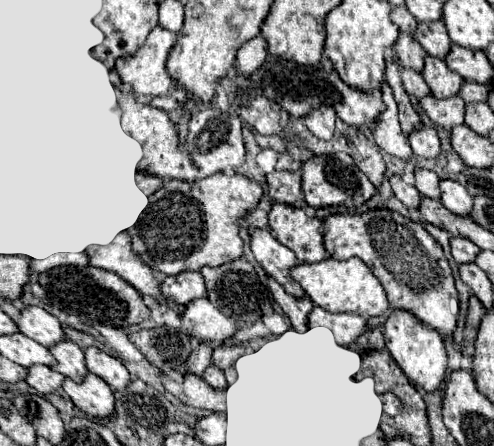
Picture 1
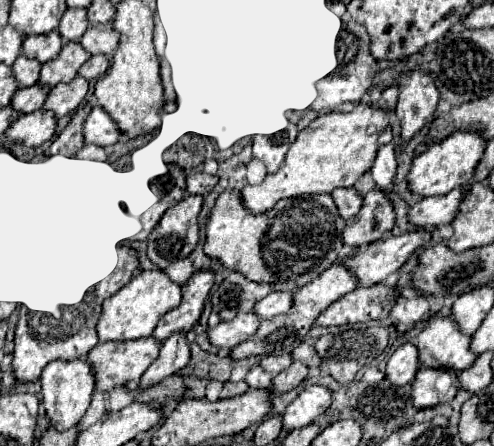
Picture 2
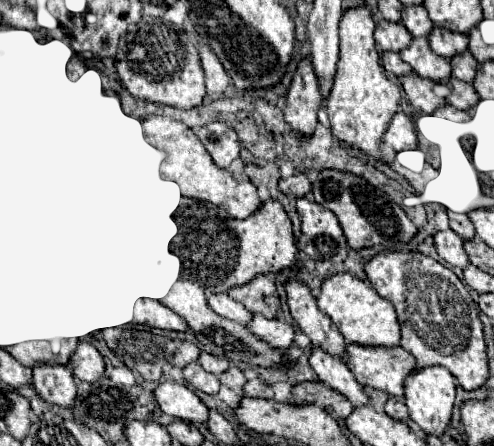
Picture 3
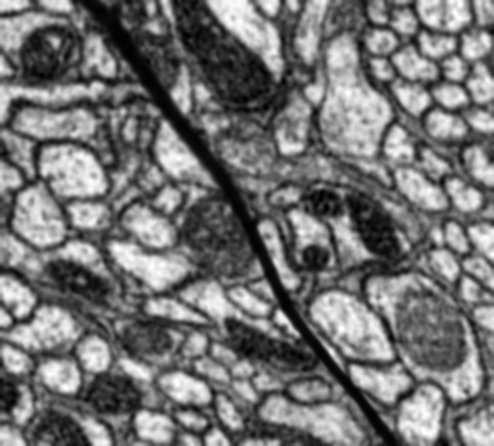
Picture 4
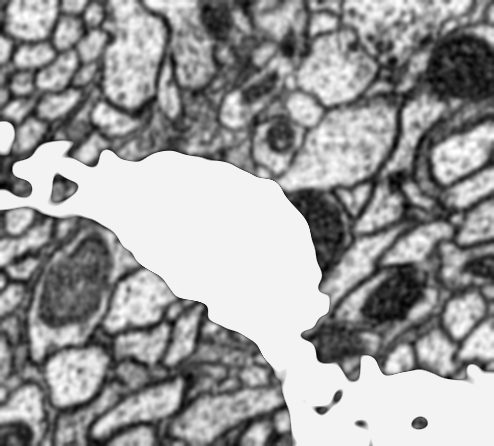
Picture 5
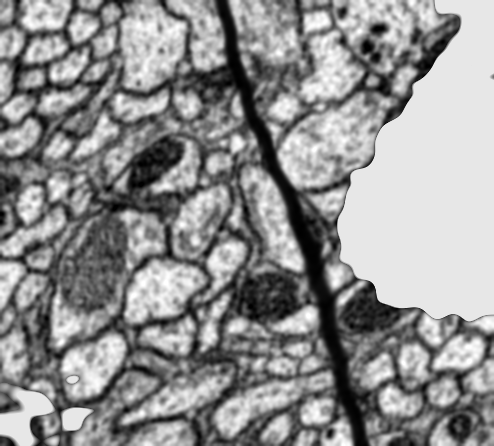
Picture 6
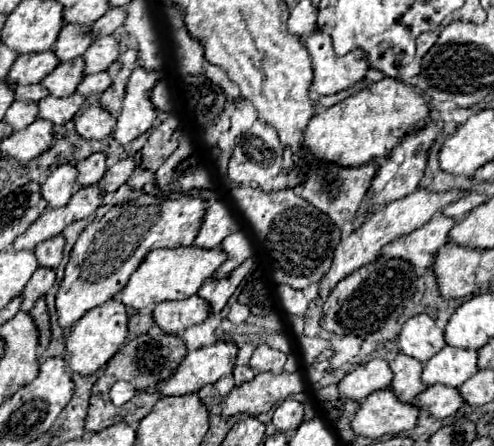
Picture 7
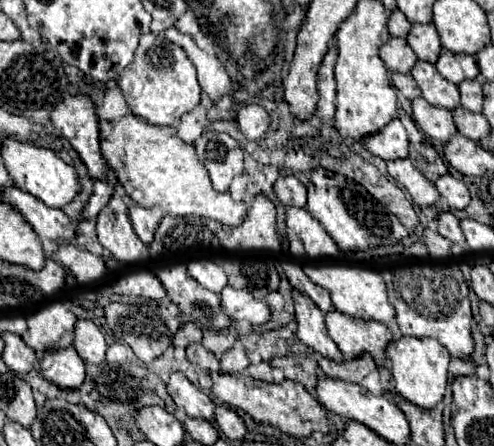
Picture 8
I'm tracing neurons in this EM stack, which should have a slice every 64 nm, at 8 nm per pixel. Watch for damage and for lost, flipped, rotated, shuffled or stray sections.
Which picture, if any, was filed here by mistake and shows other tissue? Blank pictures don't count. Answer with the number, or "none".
none

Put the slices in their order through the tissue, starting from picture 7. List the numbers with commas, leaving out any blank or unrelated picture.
7, 1, 6, 5, 8, 2, 3, 4

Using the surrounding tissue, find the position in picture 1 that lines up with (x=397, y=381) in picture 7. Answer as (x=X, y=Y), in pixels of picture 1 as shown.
(x=84, y=368)

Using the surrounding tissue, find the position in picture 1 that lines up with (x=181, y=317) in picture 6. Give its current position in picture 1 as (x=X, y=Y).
(x=328, y=314)

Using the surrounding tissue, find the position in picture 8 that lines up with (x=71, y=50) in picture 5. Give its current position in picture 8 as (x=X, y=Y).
(x=424, y=64)

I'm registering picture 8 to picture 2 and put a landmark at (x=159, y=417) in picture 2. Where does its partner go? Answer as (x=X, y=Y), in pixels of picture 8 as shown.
(x=332, y=404)

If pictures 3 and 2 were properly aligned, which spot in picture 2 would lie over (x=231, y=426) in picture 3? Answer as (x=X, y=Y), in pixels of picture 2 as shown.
(x=262, y=426)

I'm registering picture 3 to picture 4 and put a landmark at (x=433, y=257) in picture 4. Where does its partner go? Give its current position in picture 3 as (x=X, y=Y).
(x=444, y=248)

